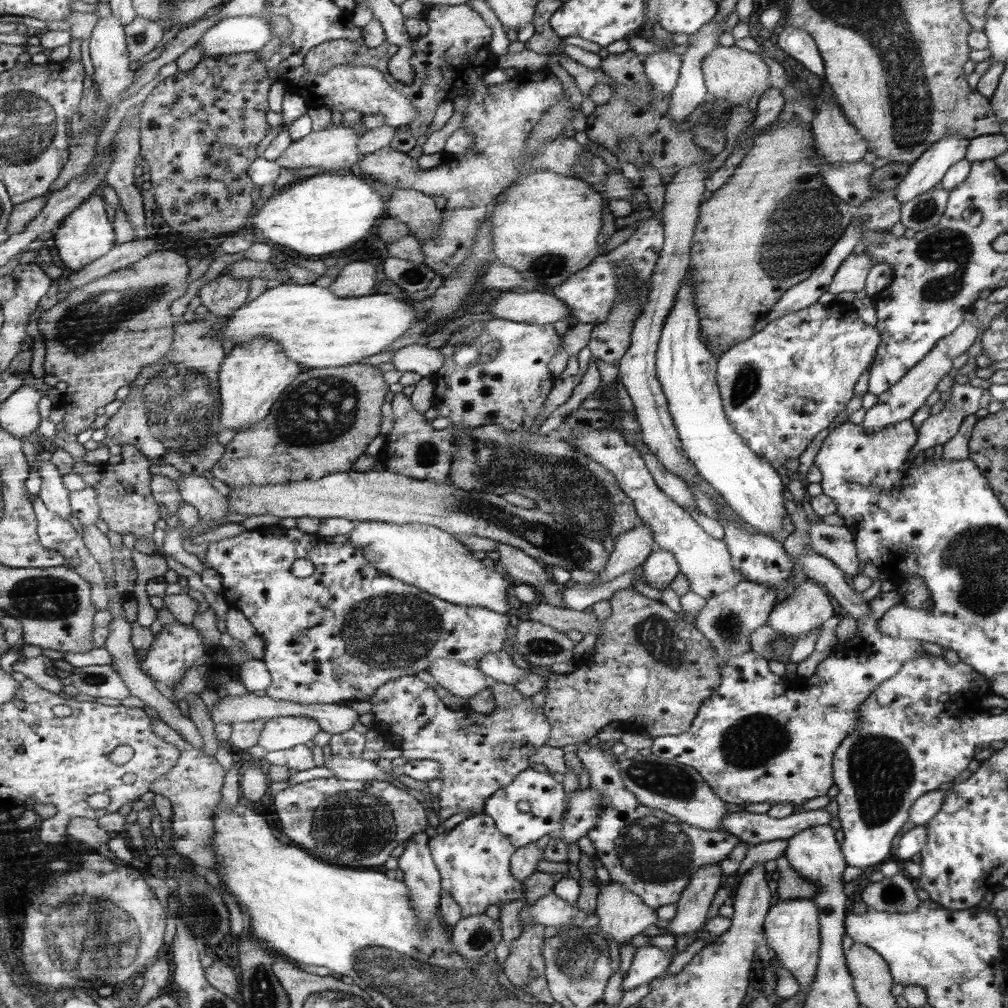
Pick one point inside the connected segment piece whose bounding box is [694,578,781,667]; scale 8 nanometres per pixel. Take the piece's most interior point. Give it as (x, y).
(728, 620)

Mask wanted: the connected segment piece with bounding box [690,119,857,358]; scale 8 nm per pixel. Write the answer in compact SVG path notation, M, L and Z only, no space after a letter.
M796 119L780 121L758 136L754 148L745 157L736 174L716 190L698 212L692 237L691 270L702 336L718 358L735 344L754 334L754 325L764 319L783 294L809 279L824 262L834 243L845 234L856 218L857 208L845 205L820 176L814 160L813 131Z

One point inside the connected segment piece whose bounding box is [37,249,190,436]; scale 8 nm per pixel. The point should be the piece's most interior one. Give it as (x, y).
(99, 338)

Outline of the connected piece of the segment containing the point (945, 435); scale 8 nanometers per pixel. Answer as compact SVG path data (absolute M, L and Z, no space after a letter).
M954 383L952 396L945 402L944 409L926 418L917 429L916 450L928 450L948 442L961 428L964 418L987 408L990 395L987 388L968 383Z

